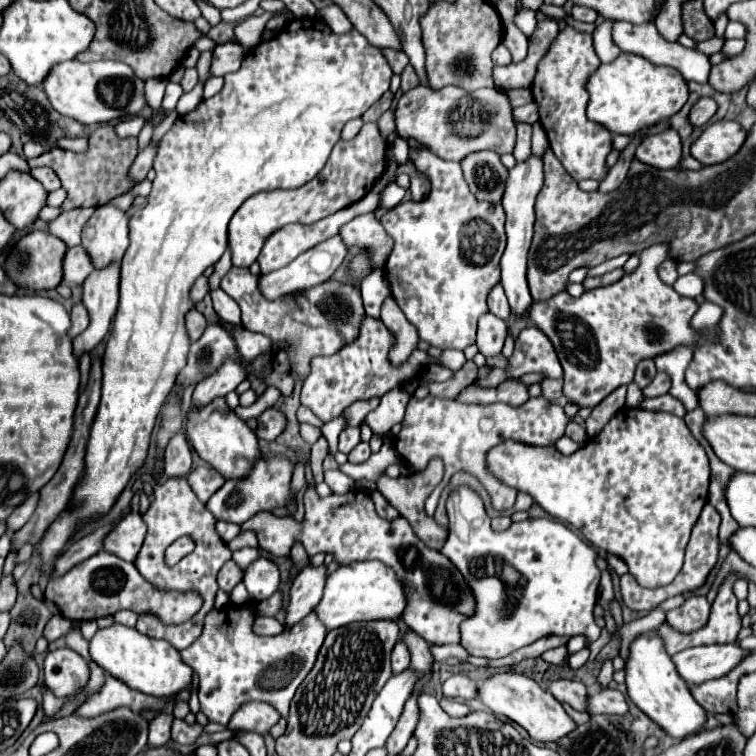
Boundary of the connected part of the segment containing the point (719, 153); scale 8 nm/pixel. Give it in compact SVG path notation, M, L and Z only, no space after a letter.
M717 121L691 145L691 155L703 165L723 163L741 149L745 139L747 131L737 121Z

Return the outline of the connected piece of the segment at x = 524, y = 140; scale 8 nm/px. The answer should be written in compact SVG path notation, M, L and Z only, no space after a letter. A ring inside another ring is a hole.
M517 123L517 143L513 149L517 161L527 161L531 157L531 125Z

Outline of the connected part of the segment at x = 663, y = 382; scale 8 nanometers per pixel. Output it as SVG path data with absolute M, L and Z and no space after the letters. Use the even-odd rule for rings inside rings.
M657 373L655 379L643 389L643 395L645 397L659 397L659 395L665 395L671 387L671 379L667 379L667 375L663 373Z

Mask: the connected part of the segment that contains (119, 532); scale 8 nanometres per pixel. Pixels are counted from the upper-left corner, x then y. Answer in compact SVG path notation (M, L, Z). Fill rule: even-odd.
M129 513L107 535L107 539L103 541L103 549L121 557L123 561L135 561L139 551L141 551L145 533L147 533L147 525L141 519L141 515L139 513Z

